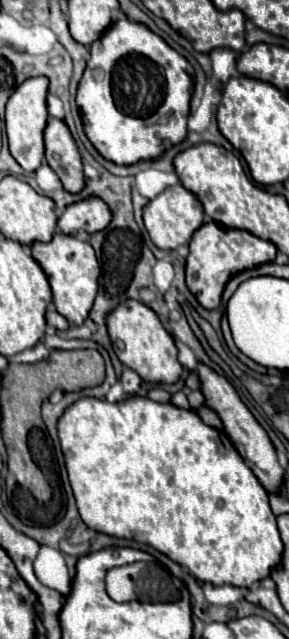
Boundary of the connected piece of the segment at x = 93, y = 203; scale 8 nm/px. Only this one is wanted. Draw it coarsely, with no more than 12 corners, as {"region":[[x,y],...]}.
{"region":[[93,197],[59,217],[65,235],[103,231],[109,207]]}

